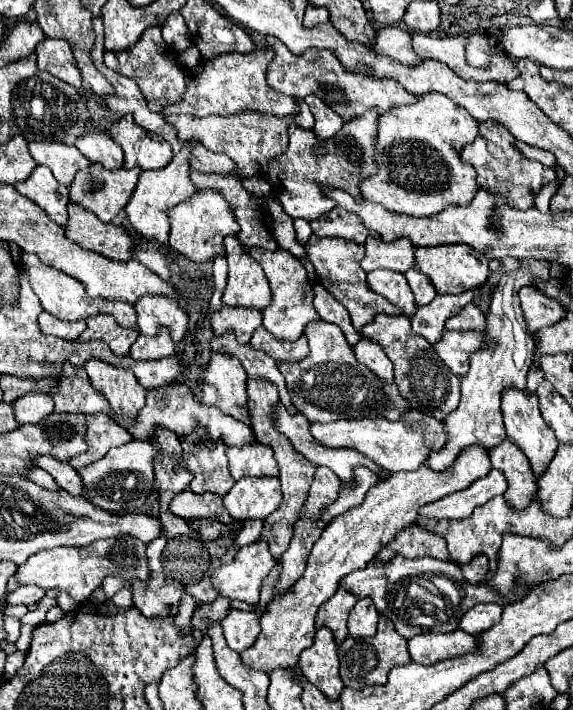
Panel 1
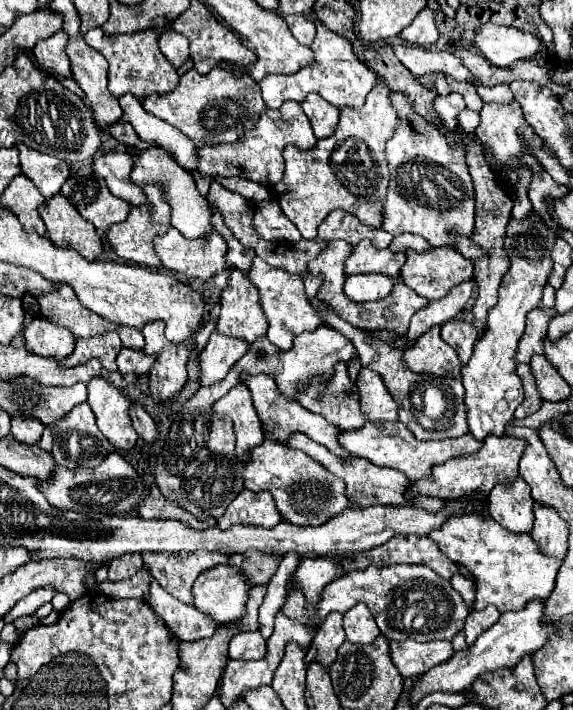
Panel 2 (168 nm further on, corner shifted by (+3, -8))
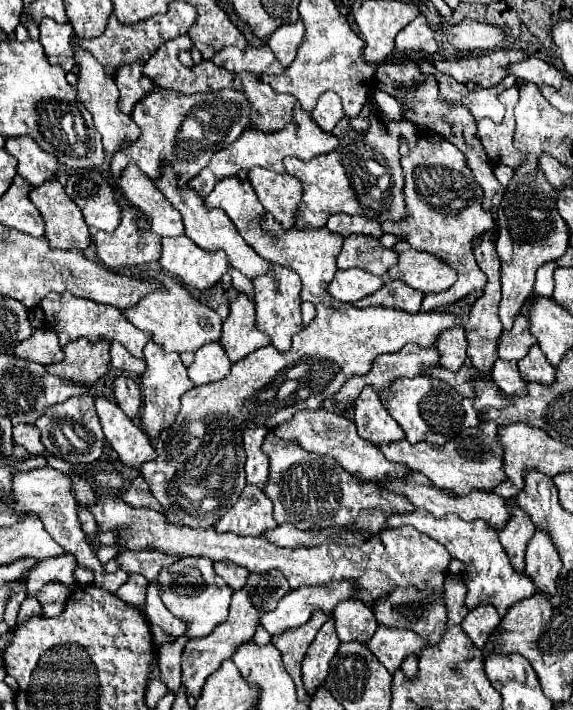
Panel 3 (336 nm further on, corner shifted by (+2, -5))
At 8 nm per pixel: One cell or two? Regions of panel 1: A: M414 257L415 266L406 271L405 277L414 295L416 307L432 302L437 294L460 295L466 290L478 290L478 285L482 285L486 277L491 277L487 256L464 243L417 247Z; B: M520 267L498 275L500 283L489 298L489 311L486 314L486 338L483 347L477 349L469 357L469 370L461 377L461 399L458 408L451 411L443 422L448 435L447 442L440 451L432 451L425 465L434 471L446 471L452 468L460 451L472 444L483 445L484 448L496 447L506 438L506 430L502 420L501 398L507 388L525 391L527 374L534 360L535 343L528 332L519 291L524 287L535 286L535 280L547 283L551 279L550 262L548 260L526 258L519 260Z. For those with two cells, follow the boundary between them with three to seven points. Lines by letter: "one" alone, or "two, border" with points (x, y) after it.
A: two, border (414, 267), (429, 280), (437, 293)
B: one

